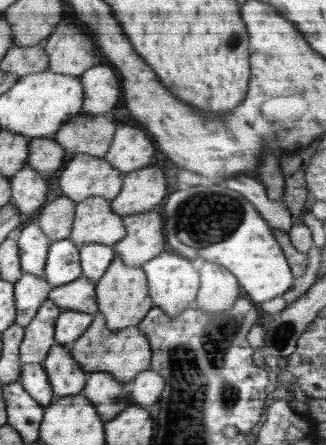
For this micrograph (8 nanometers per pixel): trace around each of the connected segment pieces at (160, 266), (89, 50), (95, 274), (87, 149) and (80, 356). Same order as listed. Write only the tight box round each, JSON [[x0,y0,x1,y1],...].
[[142,251,200,317],[44,22,94,76],[79,243,115,282],[53,113,115,157],[69,312,150,383]]

